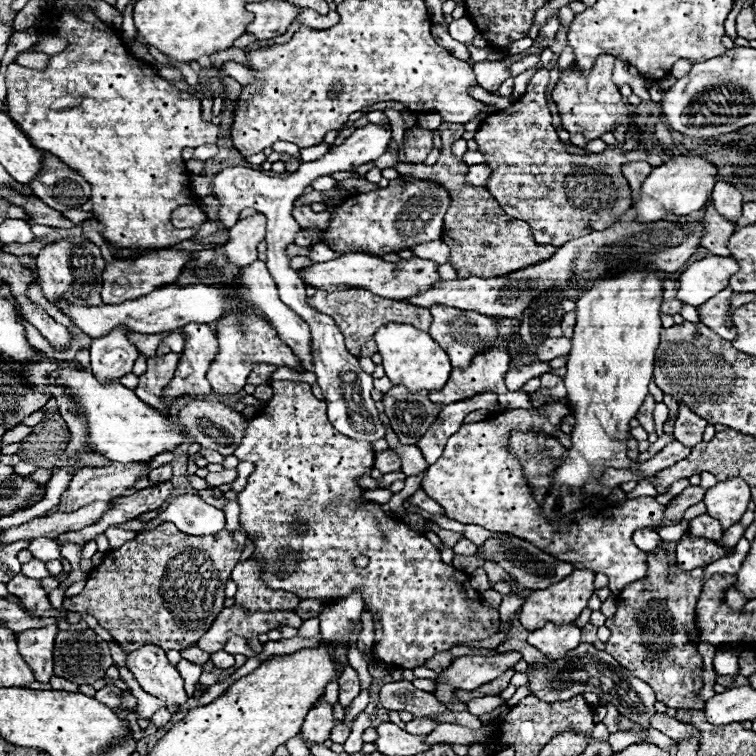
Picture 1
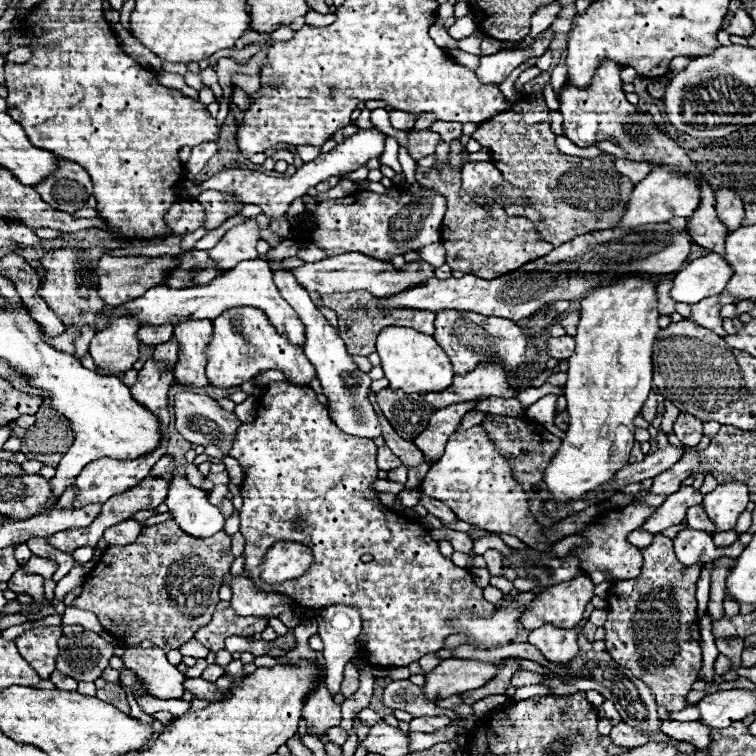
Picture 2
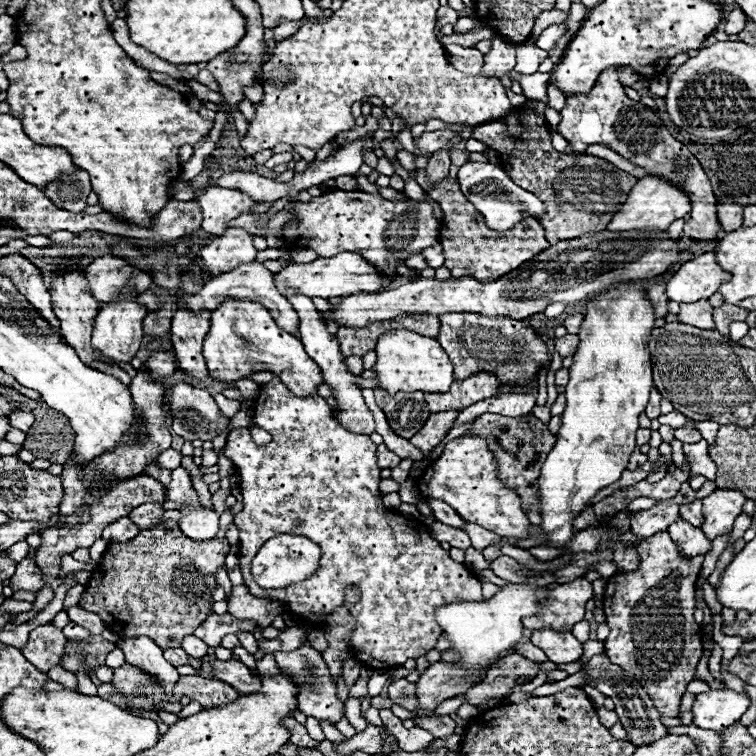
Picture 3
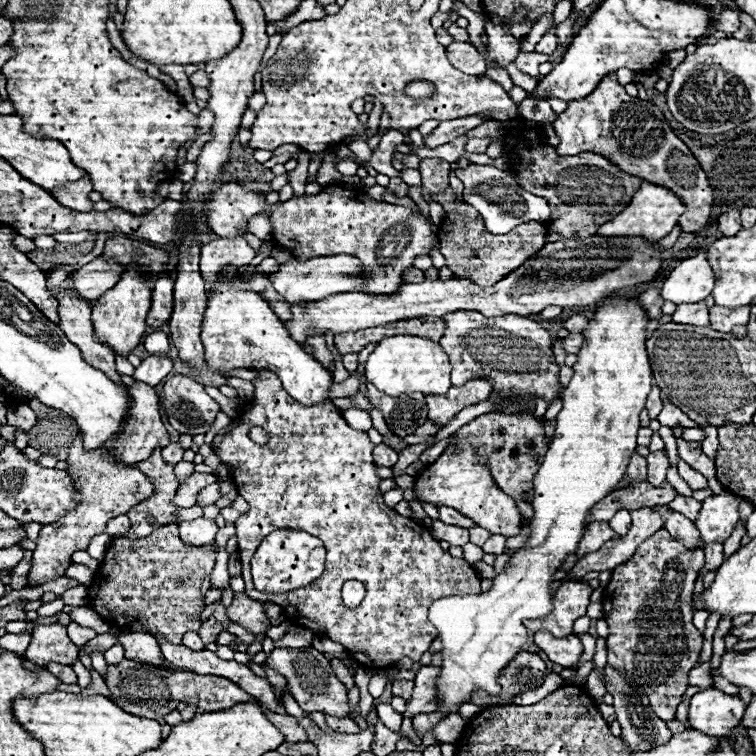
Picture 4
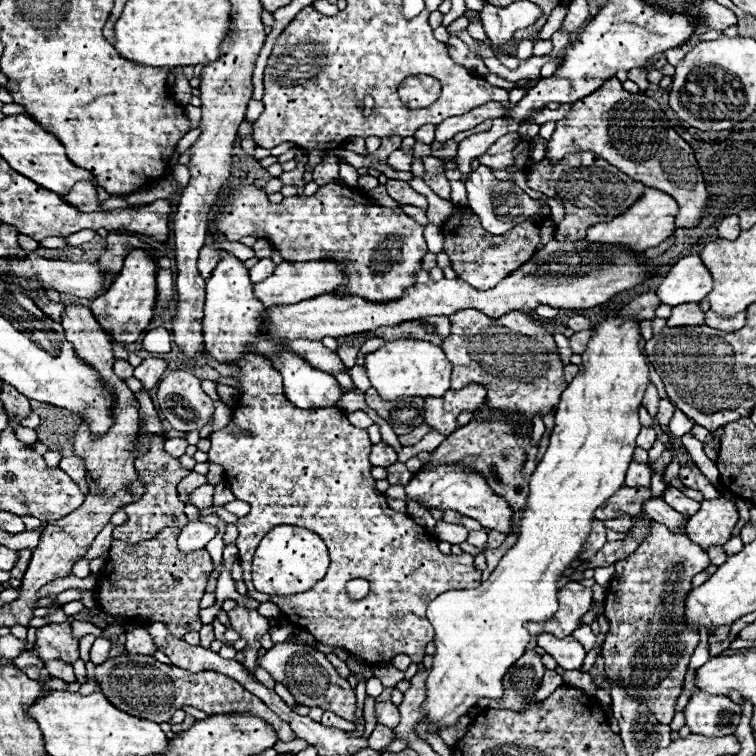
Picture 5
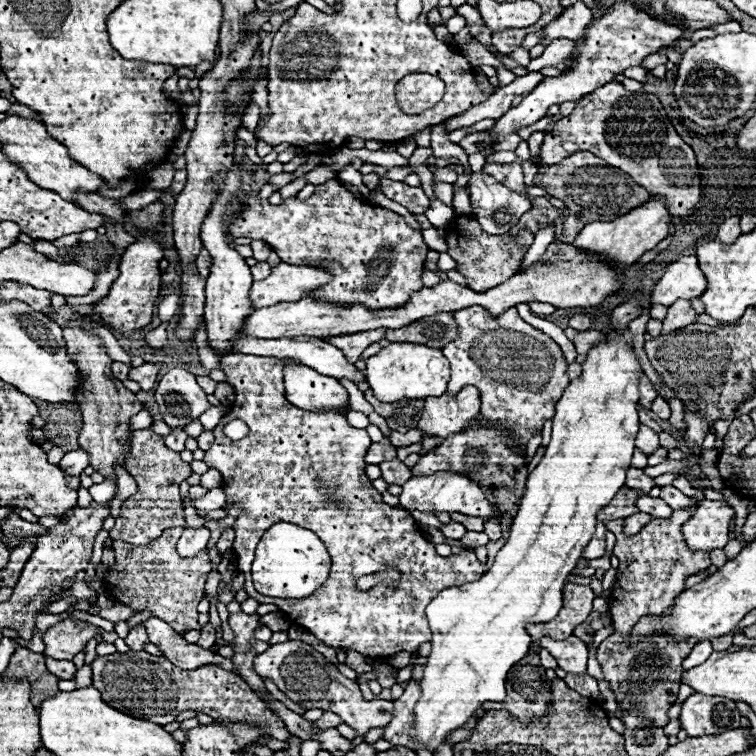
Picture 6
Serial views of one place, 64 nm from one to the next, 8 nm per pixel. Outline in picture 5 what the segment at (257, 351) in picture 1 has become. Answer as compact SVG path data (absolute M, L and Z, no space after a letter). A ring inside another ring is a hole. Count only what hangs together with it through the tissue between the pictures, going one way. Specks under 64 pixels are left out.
M218 250L220 262L212 276L206 280L206 304L204 304L204 344L218 362L228 364L250 354L248 344L264 338L262 336L262 312L264 306L252 294L252 282L248 268L236 260L230 252ZM282 352L270 356L274 368L284 376L284 392L300 408L332 408L342 396L342 388L332 374L312 368L304 358Z

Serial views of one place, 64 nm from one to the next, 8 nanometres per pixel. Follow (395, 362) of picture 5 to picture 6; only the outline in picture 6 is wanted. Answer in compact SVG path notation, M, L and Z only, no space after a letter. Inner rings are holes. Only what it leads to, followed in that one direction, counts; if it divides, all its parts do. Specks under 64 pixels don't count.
M392 342L376 356L370 356L366 364L368 384L380 402L398 402L402 398L424 400L428 396L442 396L446 394L446 386L450 380L450 366L442 350L428 348L422 344Z

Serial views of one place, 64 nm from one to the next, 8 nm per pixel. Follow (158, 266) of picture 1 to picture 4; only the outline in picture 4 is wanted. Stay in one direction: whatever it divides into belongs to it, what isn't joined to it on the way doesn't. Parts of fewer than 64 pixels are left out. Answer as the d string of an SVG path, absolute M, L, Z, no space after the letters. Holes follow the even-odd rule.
M100 256L78 270L70 272L66 278L66 286L74 290L78 296L84 296L86 300L98 300L104 292L116 286L120 280L120 274L124 272L124 266L116 264L114 260L102 260Z

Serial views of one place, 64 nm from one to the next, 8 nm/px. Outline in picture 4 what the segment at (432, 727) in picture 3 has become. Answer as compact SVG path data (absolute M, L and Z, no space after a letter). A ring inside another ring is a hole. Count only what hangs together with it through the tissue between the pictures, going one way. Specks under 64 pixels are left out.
M450 714L450 718L446 720L440 720L434 728L434 736L440 740L440 742L448 742L448 744L454 744L458 740L458 736L462 736L464 732L464 726L466 726L466 718L462 718L460 714Z

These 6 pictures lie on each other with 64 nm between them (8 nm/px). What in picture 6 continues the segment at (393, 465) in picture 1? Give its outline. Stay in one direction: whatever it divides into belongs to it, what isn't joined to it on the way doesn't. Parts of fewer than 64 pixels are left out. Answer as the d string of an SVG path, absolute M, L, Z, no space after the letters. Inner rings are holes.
M382 438L380 442L374 442L374 444L368 448L366 456L364 456L364 460L366 460L368 464L380 464L380 462L392 460L392 458L396 458L396 448L390 444L388 438Z

